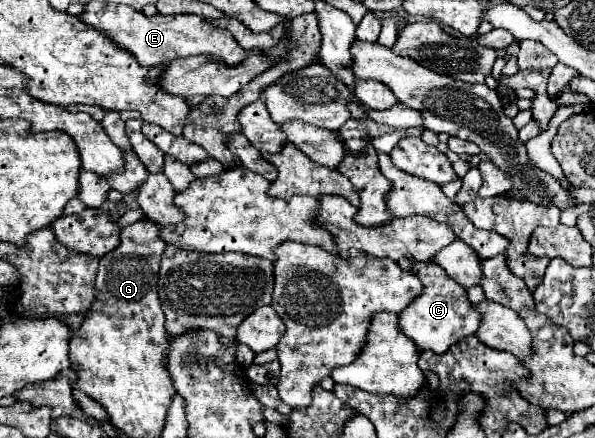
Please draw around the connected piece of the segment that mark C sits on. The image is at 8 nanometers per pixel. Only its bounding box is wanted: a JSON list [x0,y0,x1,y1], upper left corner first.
[398,261,482,353]

